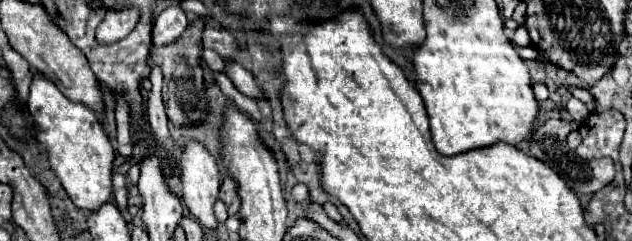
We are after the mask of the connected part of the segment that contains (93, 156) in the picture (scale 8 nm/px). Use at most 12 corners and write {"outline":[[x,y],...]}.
{"outline":[[33,75],[37,141],[75,207],[113,193],[113,147],[95,117]]}

